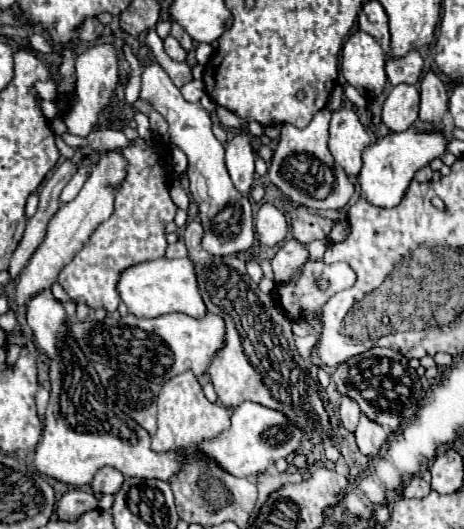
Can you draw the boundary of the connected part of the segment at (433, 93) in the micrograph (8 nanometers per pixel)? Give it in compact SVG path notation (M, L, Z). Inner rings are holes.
M434 72L424 74L420 82L420 120L440 122L448 110L446 84Z

